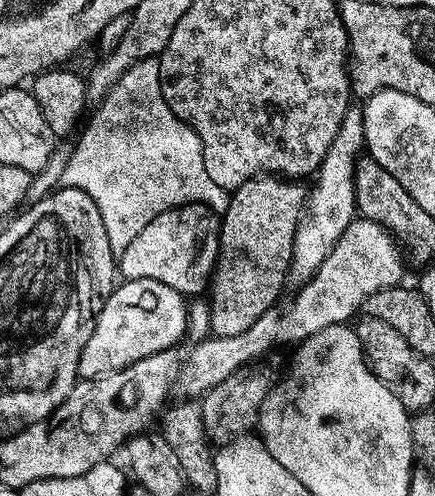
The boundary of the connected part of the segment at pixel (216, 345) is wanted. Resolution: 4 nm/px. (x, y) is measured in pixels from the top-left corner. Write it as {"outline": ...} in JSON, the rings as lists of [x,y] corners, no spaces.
{"outline":[[[354,219],[346,227],[333,250],[326,255],[324,262],[320,262],[320,266],[314,271],[314,275],[295,291],[298,293],[291,298],[290,305],[287,306],[286,313],[283,316],[277,316],[277,311],[271,310],[265,312],[260,318],[256,318],[256,322],[252,322],[252,326],[249,326],[248,330],[242,334],[235,337],[207,338],[197,341],[193,345],[194,353],[191,356],[189,353],[189,356],[185,359],[180,381],[181,387],[186,387],[186,392],[190,395],[187,397],[205,397],[207,393],[221,387],[231,376],[239,375],[247,367],[245,364],[249,360],[260,359],[265,352],[272,351],[277,344],[297,346],[302,341],[312,338],[312,334],[324,330],[324,326],[347,323],[351,319],[349,316],[357,308],[361,309],[365,305],[366,297],[376,294],[381,288],[393,288],[403,283],[402,260],[404,261],[403,253],[396,245],[394,237],[382,225],[374,220]]]}

